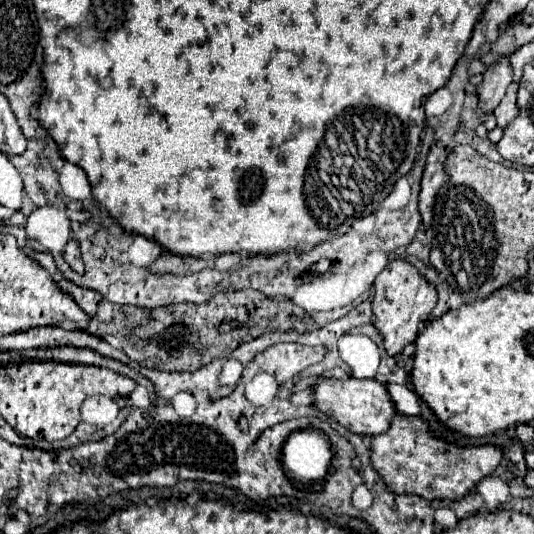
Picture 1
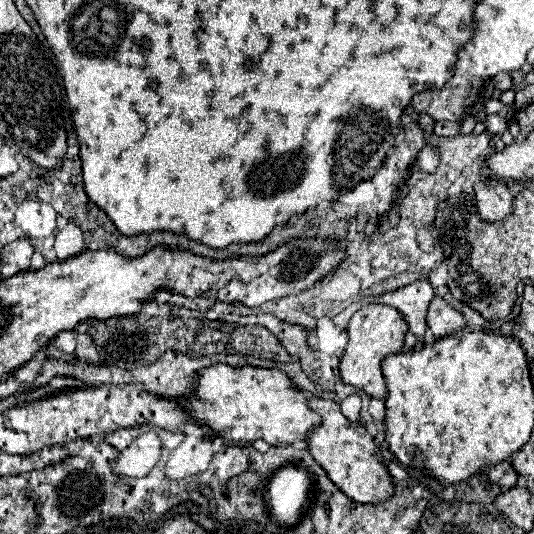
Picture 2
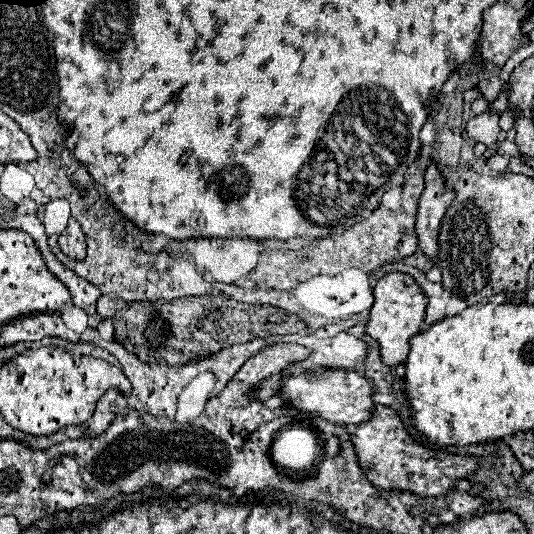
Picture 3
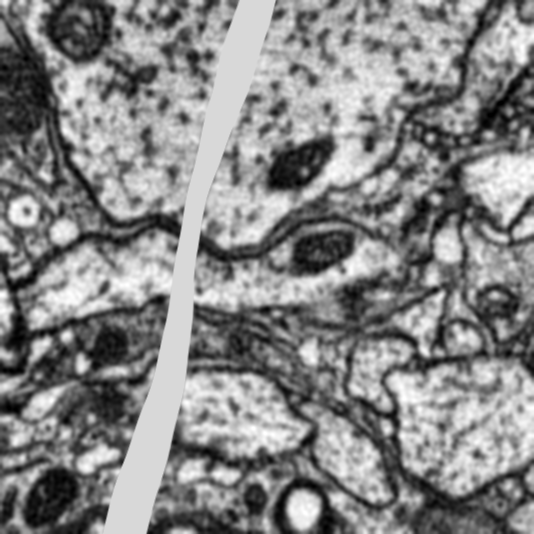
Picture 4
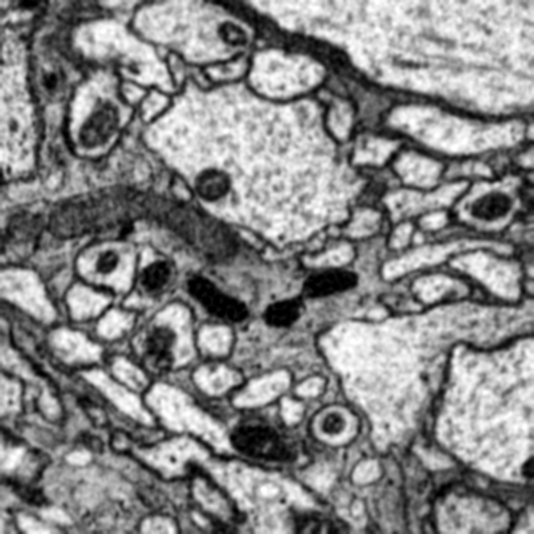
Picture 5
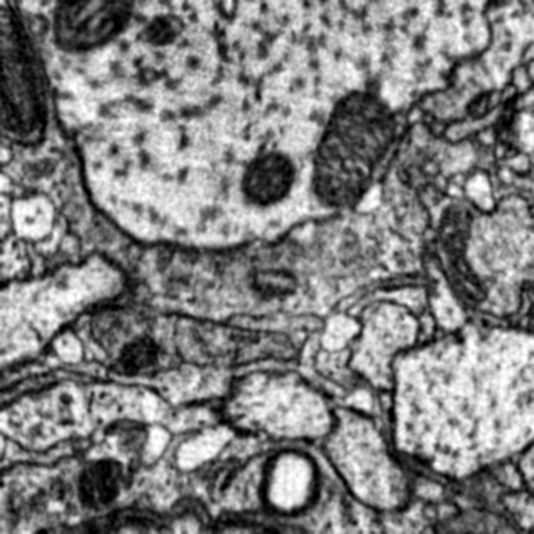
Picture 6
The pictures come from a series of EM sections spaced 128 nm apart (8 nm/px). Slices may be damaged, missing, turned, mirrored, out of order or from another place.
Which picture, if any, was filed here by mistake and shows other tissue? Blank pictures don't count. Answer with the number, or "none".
5

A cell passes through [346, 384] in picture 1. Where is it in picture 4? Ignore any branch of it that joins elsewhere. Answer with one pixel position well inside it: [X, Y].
[237, 414]

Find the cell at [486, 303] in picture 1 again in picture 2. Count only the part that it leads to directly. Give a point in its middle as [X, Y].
[468, 402]

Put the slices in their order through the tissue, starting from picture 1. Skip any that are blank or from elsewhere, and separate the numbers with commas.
1, 3, 6, 2, 4

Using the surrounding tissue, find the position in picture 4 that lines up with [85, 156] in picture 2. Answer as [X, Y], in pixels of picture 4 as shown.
[69, 151]

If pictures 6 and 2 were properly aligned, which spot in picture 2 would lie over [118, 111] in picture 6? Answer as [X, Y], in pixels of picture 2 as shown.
[117, 121]

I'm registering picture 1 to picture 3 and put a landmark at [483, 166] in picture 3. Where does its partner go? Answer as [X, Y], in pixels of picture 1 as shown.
[473, 159]

